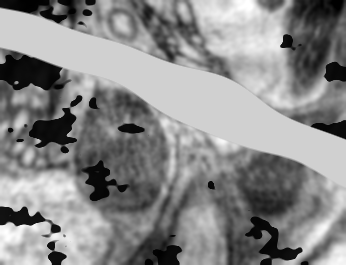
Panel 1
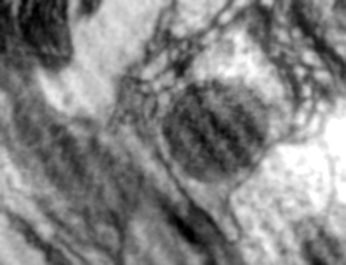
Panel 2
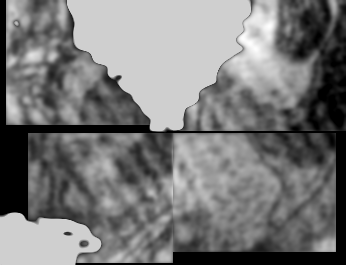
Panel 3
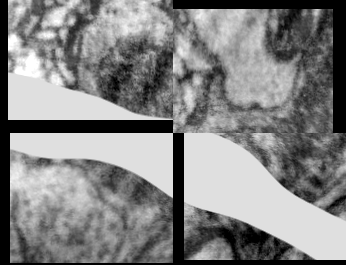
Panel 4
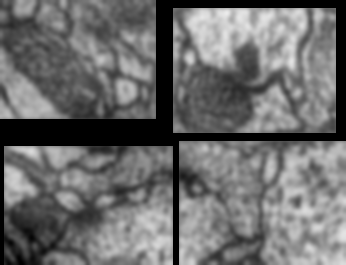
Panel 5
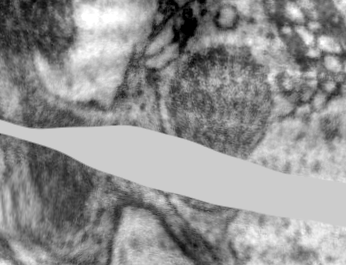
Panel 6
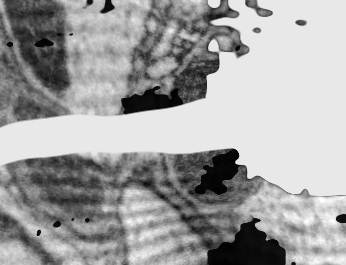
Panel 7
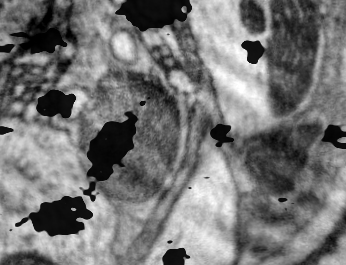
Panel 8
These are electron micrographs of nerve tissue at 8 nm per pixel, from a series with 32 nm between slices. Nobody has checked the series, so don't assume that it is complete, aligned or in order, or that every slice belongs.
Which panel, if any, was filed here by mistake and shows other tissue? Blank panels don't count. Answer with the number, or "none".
5

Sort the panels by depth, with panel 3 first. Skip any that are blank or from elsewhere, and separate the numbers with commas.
3, 4, 2, 6, 1, 7, 8

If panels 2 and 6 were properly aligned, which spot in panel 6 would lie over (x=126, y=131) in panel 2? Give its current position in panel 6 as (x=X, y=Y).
(x=130, y=104)

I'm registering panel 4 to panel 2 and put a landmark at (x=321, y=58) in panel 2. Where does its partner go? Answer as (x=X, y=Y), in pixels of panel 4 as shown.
(x=39, y=21)

